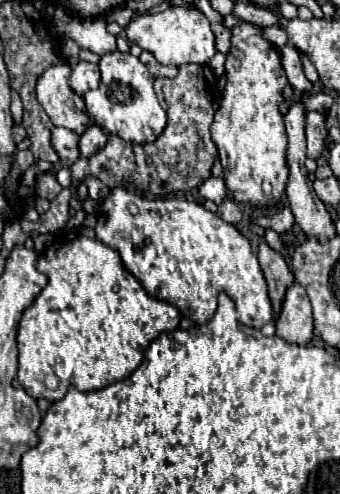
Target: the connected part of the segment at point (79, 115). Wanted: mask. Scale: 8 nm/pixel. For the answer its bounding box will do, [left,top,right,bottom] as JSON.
[37,62,91,136]

